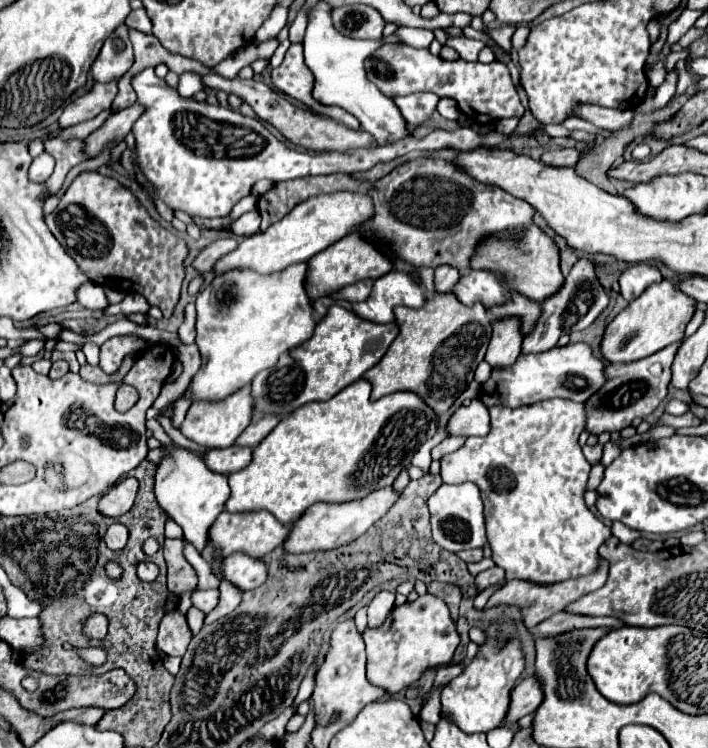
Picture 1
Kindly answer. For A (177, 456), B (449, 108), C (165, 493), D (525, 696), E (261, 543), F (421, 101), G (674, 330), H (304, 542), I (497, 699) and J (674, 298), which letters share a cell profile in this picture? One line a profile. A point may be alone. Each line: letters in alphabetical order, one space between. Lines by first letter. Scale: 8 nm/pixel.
A C
B
D
E
F
G J
H
I

